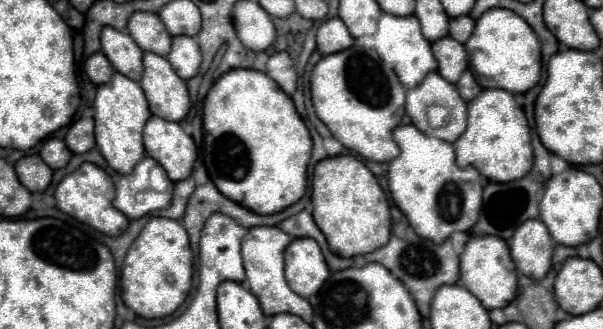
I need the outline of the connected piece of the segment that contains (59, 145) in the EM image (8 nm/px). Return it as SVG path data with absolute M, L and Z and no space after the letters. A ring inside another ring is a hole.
M53 136L43 142L39 154L41 154L41 158L45 160L45 164L47 164L49 168L53 168L53 170L67 166L67 162L69 162L69 158L71 158L71 152L69 152L69 148L65 146L65 142Z

